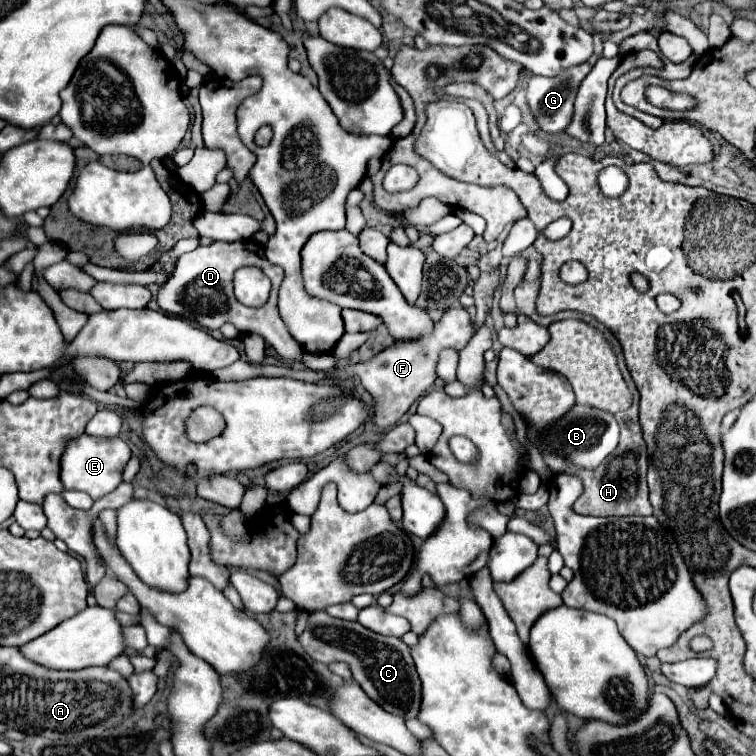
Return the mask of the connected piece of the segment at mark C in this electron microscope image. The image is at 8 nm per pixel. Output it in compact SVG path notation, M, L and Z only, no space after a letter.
M322 611L310 615L308 627L302 635L298 635L298 641L304 651L320 663L330 665L334 661L346 661L352 669L354 679L366 691L366 695L388 713L402 719L416 717L420 709L420 679L410 657L410 647L402 639L376 635L370 629L362 627L358 621L334 619Z

